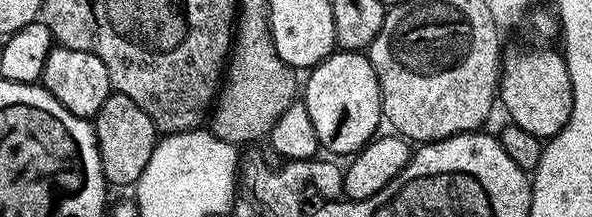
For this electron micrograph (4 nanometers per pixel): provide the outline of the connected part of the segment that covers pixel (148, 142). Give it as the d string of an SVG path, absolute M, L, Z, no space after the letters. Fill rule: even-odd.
M112 92L111 96L105 99L103 106L95 112L93 128L95 143L99 147L103 180L111 187L134 186L143 176L149 159L155 154L157 130L153 119L149 119L149 115L145 115L145 111L141 111L141 107L137 107L137 103L129 99L129 95Z

